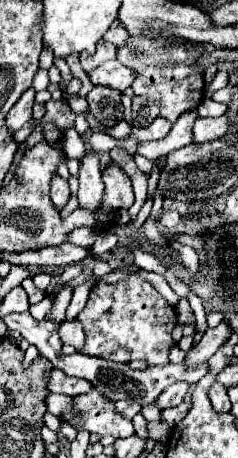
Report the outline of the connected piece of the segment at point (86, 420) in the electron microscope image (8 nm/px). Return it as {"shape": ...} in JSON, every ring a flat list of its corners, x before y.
{"shape":[[97,389,73,397,73,411,63,413,61,419,87,433,131,437,135,433,133,423,115,411,113,401,105,399]]}

